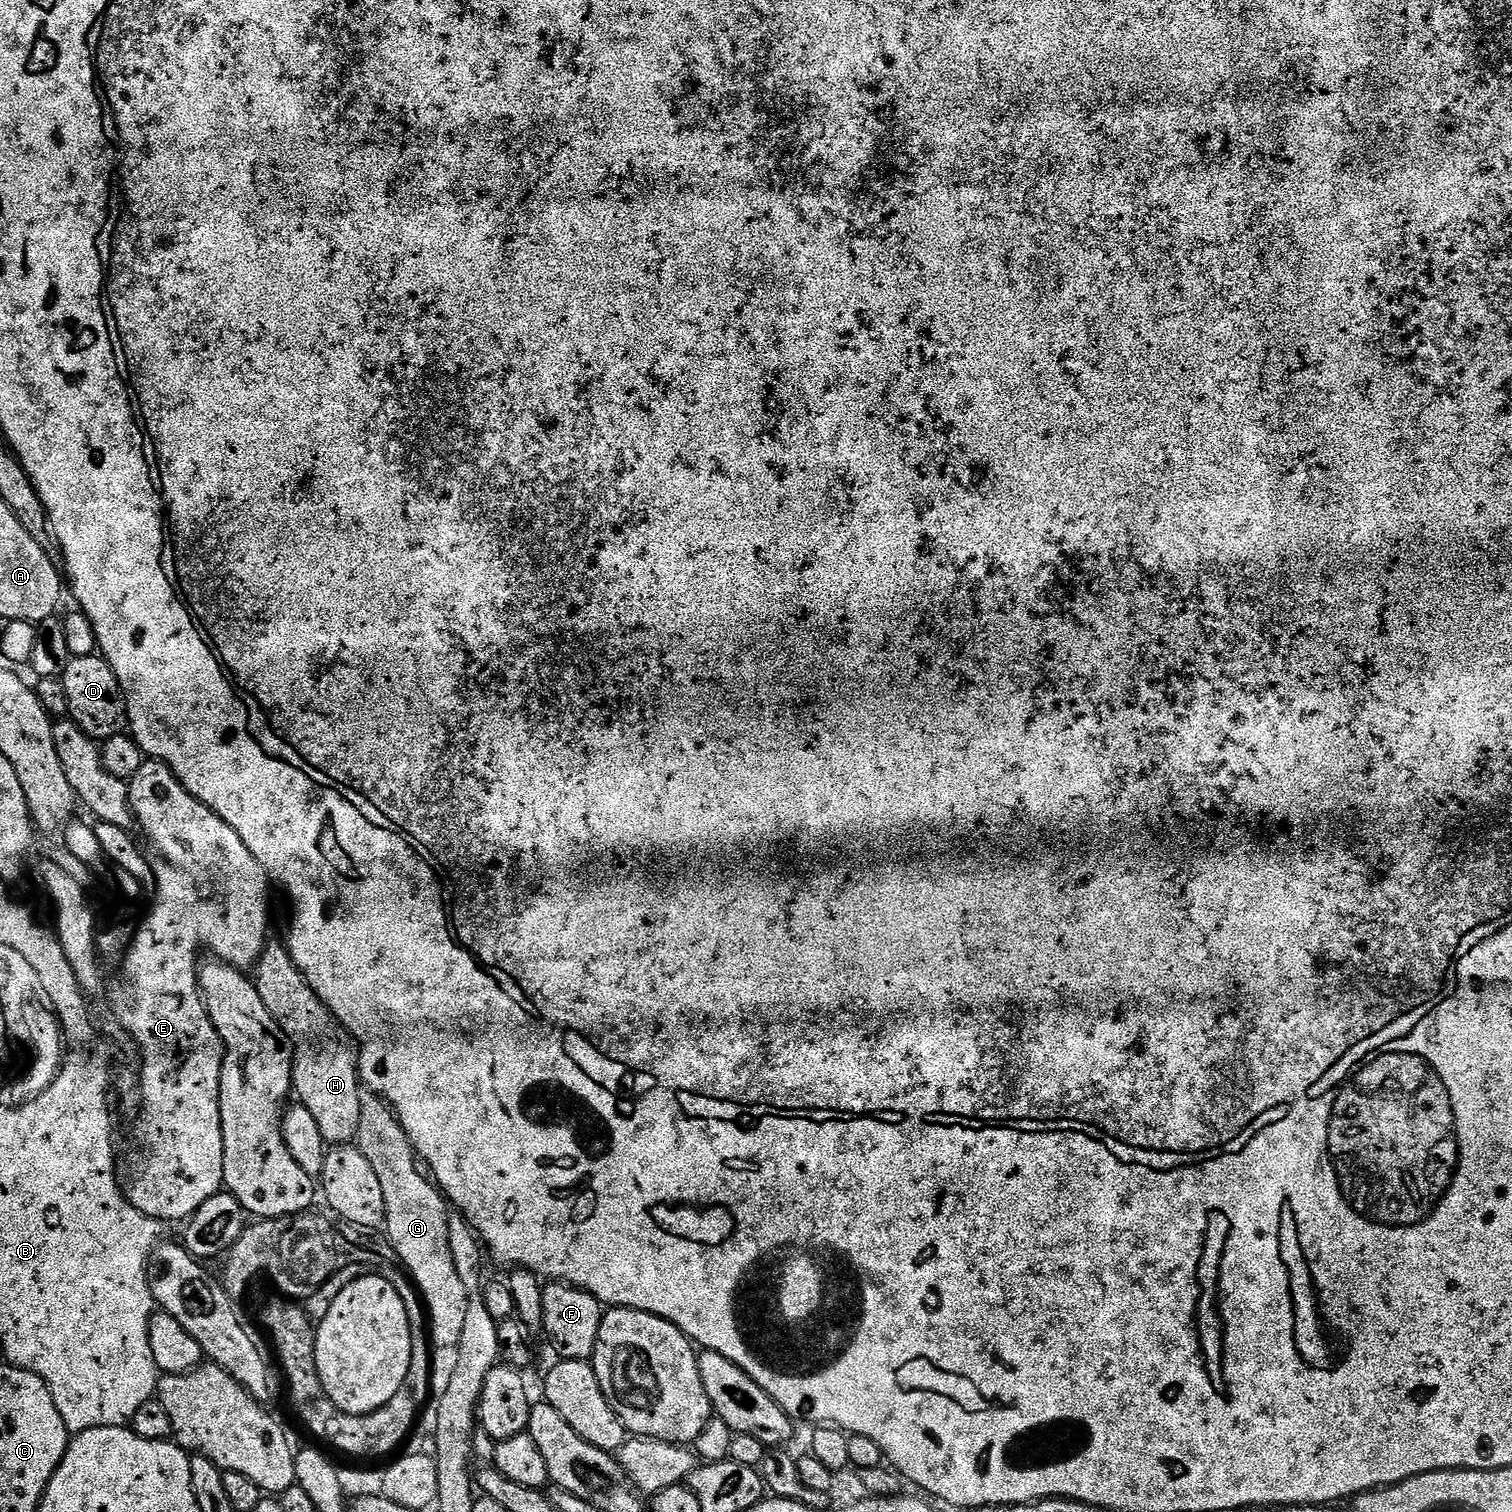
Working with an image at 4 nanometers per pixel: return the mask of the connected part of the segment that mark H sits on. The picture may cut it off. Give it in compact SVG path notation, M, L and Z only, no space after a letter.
M269 943L265 947L254 969L254 983L258 994L262 994L262 1002L266 1002L266 1010L282 1026L296 1051L292 1083L295 1095L300 1095L299 1103L314 1114L314 1122L318 1122L318 1130L322 1130L322 1138L329 1145L352 1144L360 1135L362 1118L360 1053L356 1040L321 1002L310 982L294 966L283 943Z

